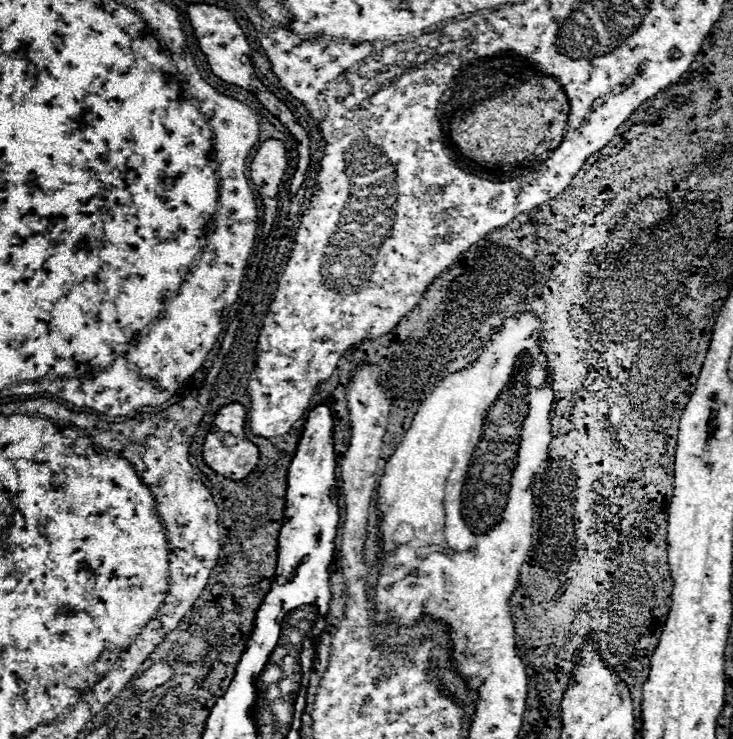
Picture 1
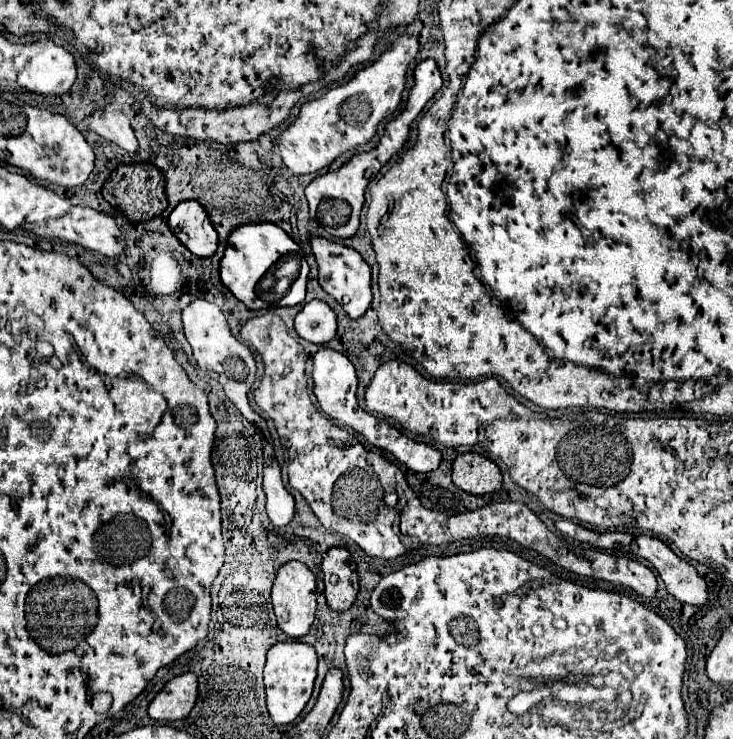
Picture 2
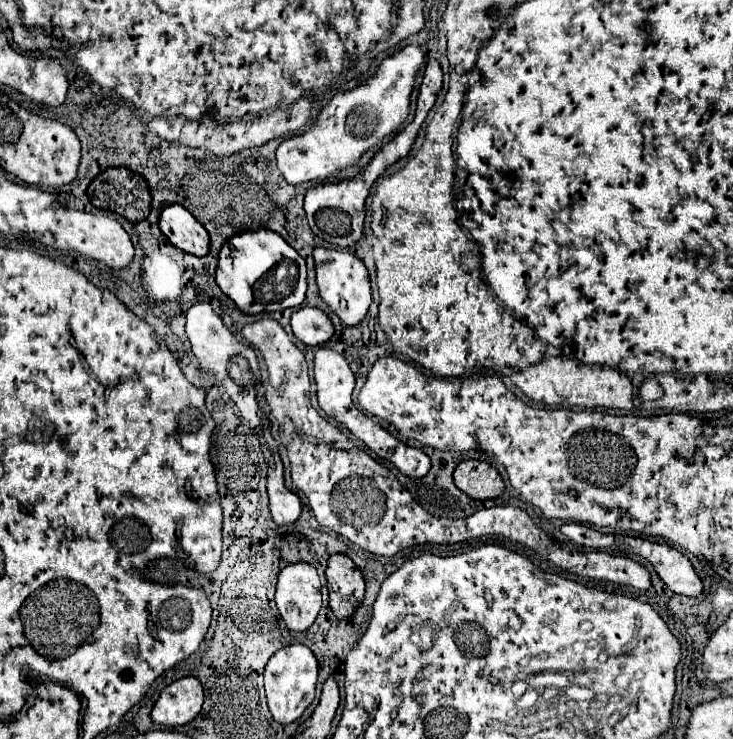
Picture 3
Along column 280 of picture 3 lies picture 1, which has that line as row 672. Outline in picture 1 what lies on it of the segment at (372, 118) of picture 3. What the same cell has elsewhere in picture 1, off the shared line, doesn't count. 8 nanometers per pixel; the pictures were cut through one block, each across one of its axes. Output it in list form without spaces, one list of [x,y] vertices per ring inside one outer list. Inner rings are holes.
[[[154,662],[140,678],[134,680],[134,692],[140,696],[146,690],[154,690],[162,684],[166,684],[172,678],[172,668],[168,662]]]

